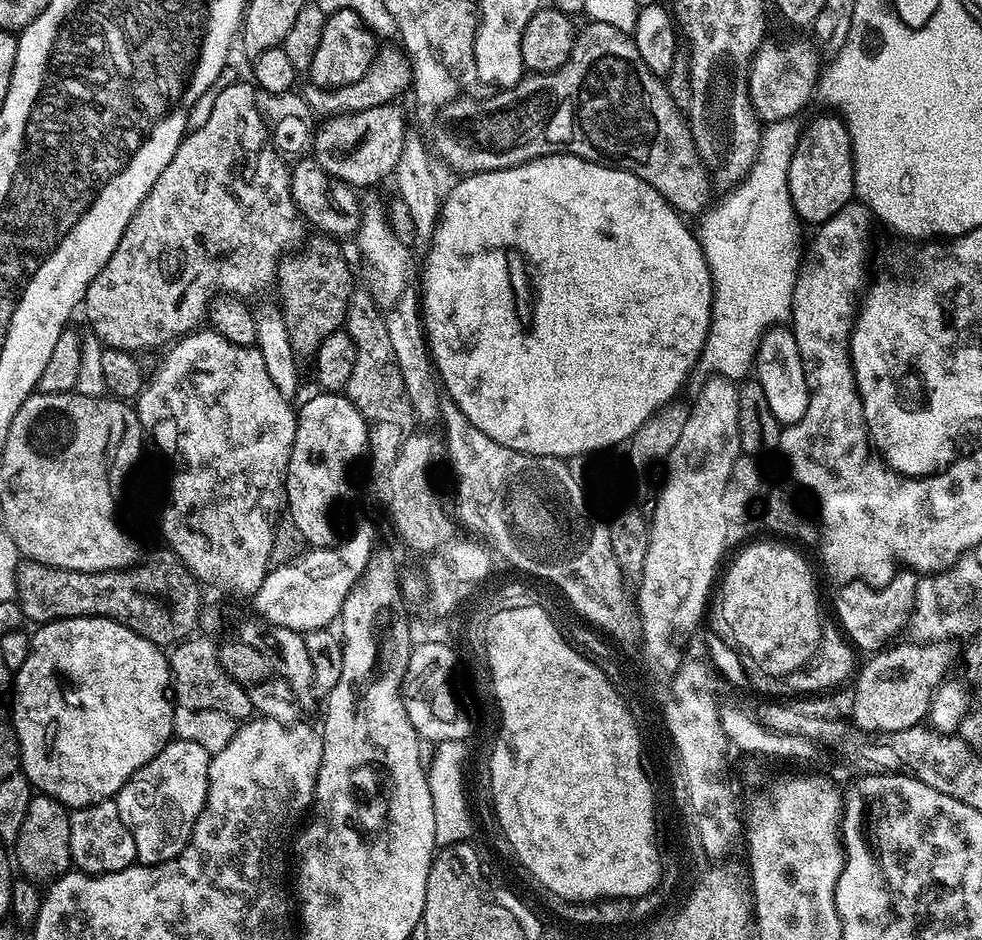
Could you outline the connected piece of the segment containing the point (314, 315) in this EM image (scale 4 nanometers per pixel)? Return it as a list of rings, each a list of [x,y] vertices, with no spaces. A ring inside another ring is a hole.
[[[332,238],[316,239],[320,240],[314,241],[308,249],[305,247],[299,255],[292,258],[297,260],[289,259],[278,272],[281,304],[278,311],[284,317],[289,342],[297,354],[315,353],[323,340],[345,327],[344,315],[348,309],[348,299],[354,291],[352,272],[336,245],[339,243]]]

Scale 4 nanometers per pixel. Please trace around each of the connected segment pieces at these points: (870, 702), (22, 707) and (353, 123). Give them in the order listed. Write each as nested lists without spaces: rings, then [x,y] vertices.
[[[905,643],[898,648],[889,647],[875,653],[865,659],[868,661],[865,664],[863,661],[855,673],[856,690],[851,693],[850,720],[868,732],[864,734],[901,732],[917,727],[928,715],[933,692],[948,676],[948,663],[952,656],[948,653],[947,643]]]
[[[75,616],[65,620],[51,620],[48,624],[39,625],[35,630],[37,632],[31,633],[30,655],[26,657],[22,670],[14,674],[14,691],[10,709],[10,723],[20,743],[20,768],[37,793],[53,796],[57,802],[69,810],[111,800],[135,772],[142,770],[142,766],[146,766],[146,762],[150,762],[150,758],[157,756],[168,745],[168,741],[173,739],[174,704],[170,699],[169,657],[161,649],[146,642],[146,638],[134,634],[134,630],[105,616]]]
[[[399,103],[374,106],[374,110],[353,112],[347,116],[333,116],[314,132],[314,159],[323,166],[333,181],[357,190],[368,188],[379,180],[393,175],[402,154],[405,137],[410,129],[404,121]]]

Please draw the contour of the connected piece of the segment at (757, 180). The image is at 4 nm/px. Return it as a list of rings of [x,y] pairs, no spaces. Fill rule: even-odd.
[[[791,119],[765,123],[756,157],[743,180],[733,187],[736,189],[717,208],[709,207],[699,217],[700,249],[704,251],[712,275],[712,317],[704,349],[688,378],[686,388],[690,390],[689,393],[699,392],[700,387],[713,376],[725,376],[733,382],[743,381],[753,371],[756,351],[765,332],[773,326],[784,326],[791,321],[792,292],[796,289],[796,277],[802,268],[796,244],[788,240],[788,232],[784,229],[788,224],[788,212],[790,216],[790,208],[786,203],[788,163],[796,149],[796,139],[800,136],[800,128],[792,128],[792,125]]]

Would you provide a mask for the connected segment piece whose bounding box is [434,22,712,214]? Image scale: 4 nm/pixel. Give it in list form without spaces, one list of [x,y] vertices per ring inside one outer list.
[[[595,22],[585,23],[584,33],[581,31],[576,37],[574,46],[570,50],[570,58],[556,72],[541,72],[539,74],[528,74],[523,77],[512,88],[497,91],[497,96],[492,96],[489,100],[484,100],[480,104],[480,109],[476,109],[476,104],[467,98],[454,100],[447,107],[440,110],[438,119],[435,121],[436,127],[436,148],[445,162],[453,168],[456,174],[471,174],[473,172],[493,172],[503,168],[513,168],[519,164],[525,164],[528,160],[536,160],[539,156],[554,156],[557,154],[567,154],[577,156],[583,160],[593,160],[596,164],[606,164],[614,168],[625,168],[628,172],[634,173],[638,178],[642,178],[654,190],[666,198],[666,202],[672,205],[677,212],[689,214],[696,212],[700,214],[709,207],[708,199],[712,196],[712,180],[708,177],[709,165],[700,157],[696,149],[696,143],[692,137],[692,131],[688,128],[685,113],[675,104],[674,98],[668,92],[668,85],[661,77],[656,76],[642,62],[642,54],[638,54],[635,39],[627,32],[620,32],[609,24],[597,24]]]

